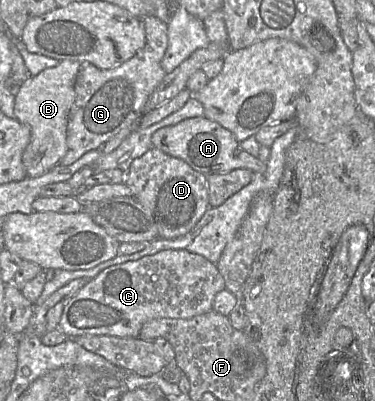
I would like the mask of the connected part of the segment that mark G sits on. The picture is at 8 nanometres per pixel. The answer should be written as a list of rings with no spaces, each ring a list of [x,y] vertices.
[[[154,16],[141,19],[145,30],[145,45],[131,59],[103,70],[89,62],[81,62],[75,81],[75,102],[69,113],[67,153],[60,161],[70,166],[89,151],[99,147],[122,129],[137,125],[145,113],[145,105],[165,77],[161,61],[168,45],[168,23]]]

